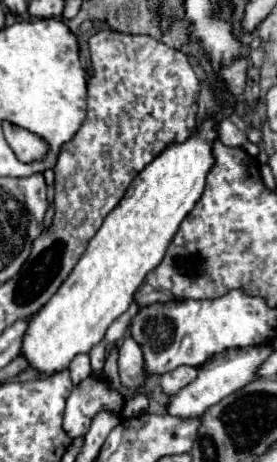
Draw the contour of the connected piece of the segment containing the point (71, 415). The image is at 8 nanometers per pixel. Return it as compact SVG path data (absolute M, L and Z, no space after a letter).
M87 378L85 382L77 384L67 400L67 410L63 418L63 428L71 438L85 436L89 430L91 418L99 410L113 410L121 412L125 400L117 390L109 388L107 380Z

